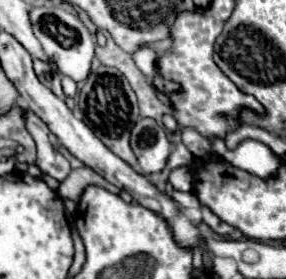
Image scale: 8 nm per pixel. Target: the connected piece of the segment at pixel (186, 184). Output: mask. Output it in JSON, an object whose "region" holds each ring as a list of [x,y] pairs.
{"region":[[[185,166],[171,170],[169,182],[175,190],[181,190],[181,192],[191,192],[193,190],[193,176],[191,176],[191,170],[185,168]]]}

